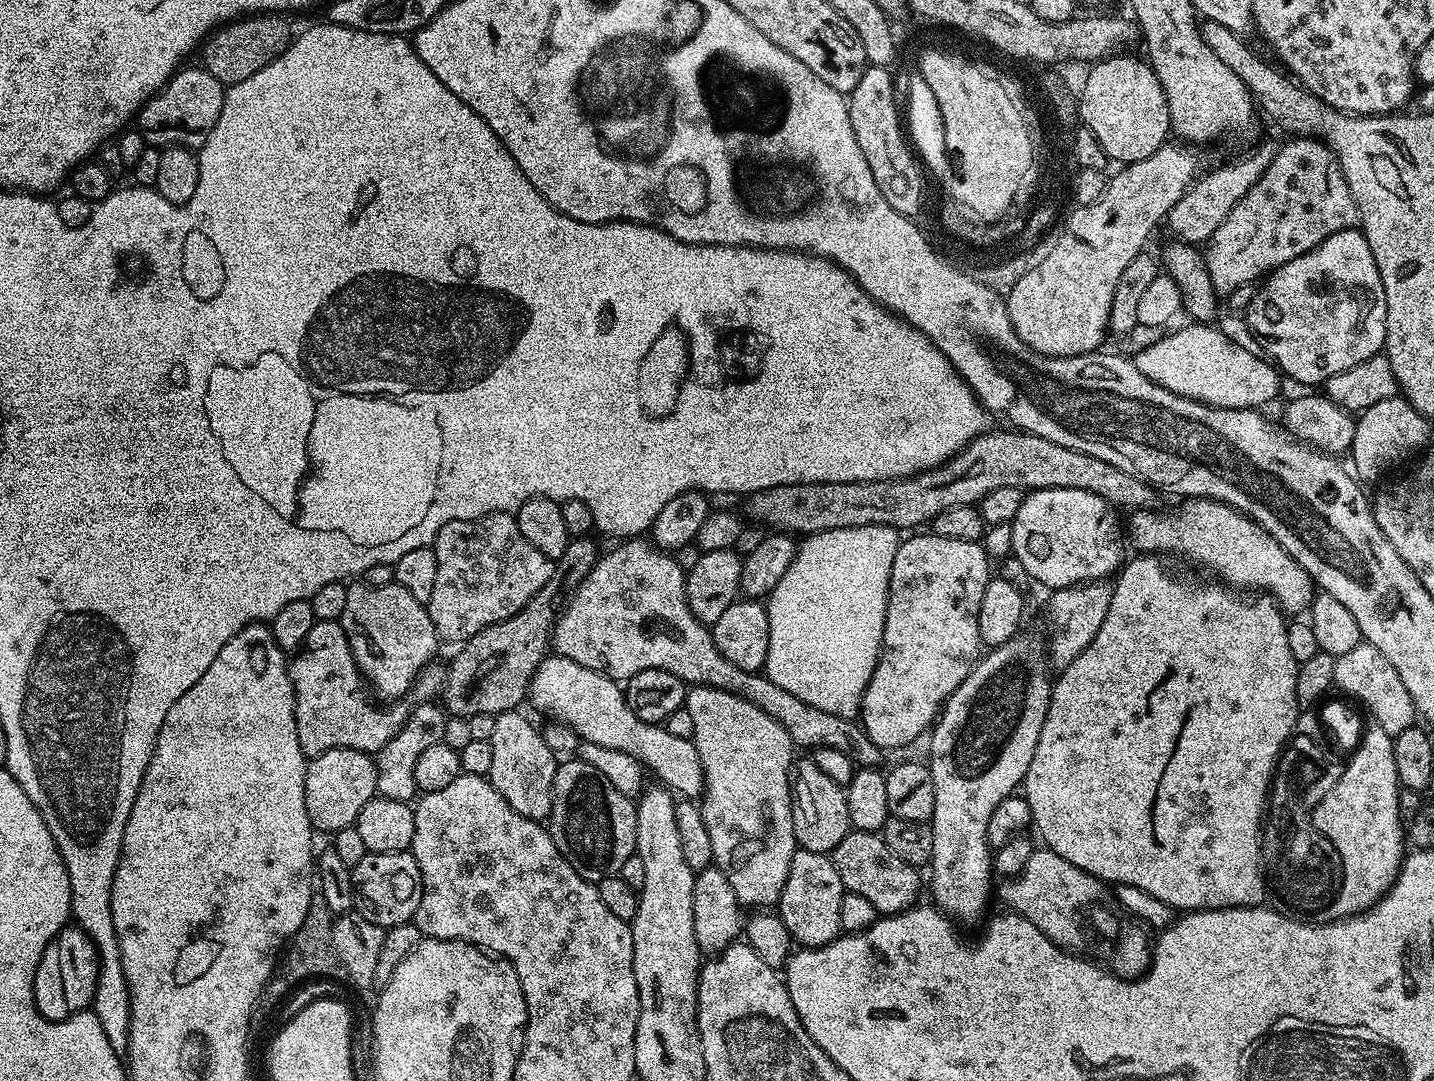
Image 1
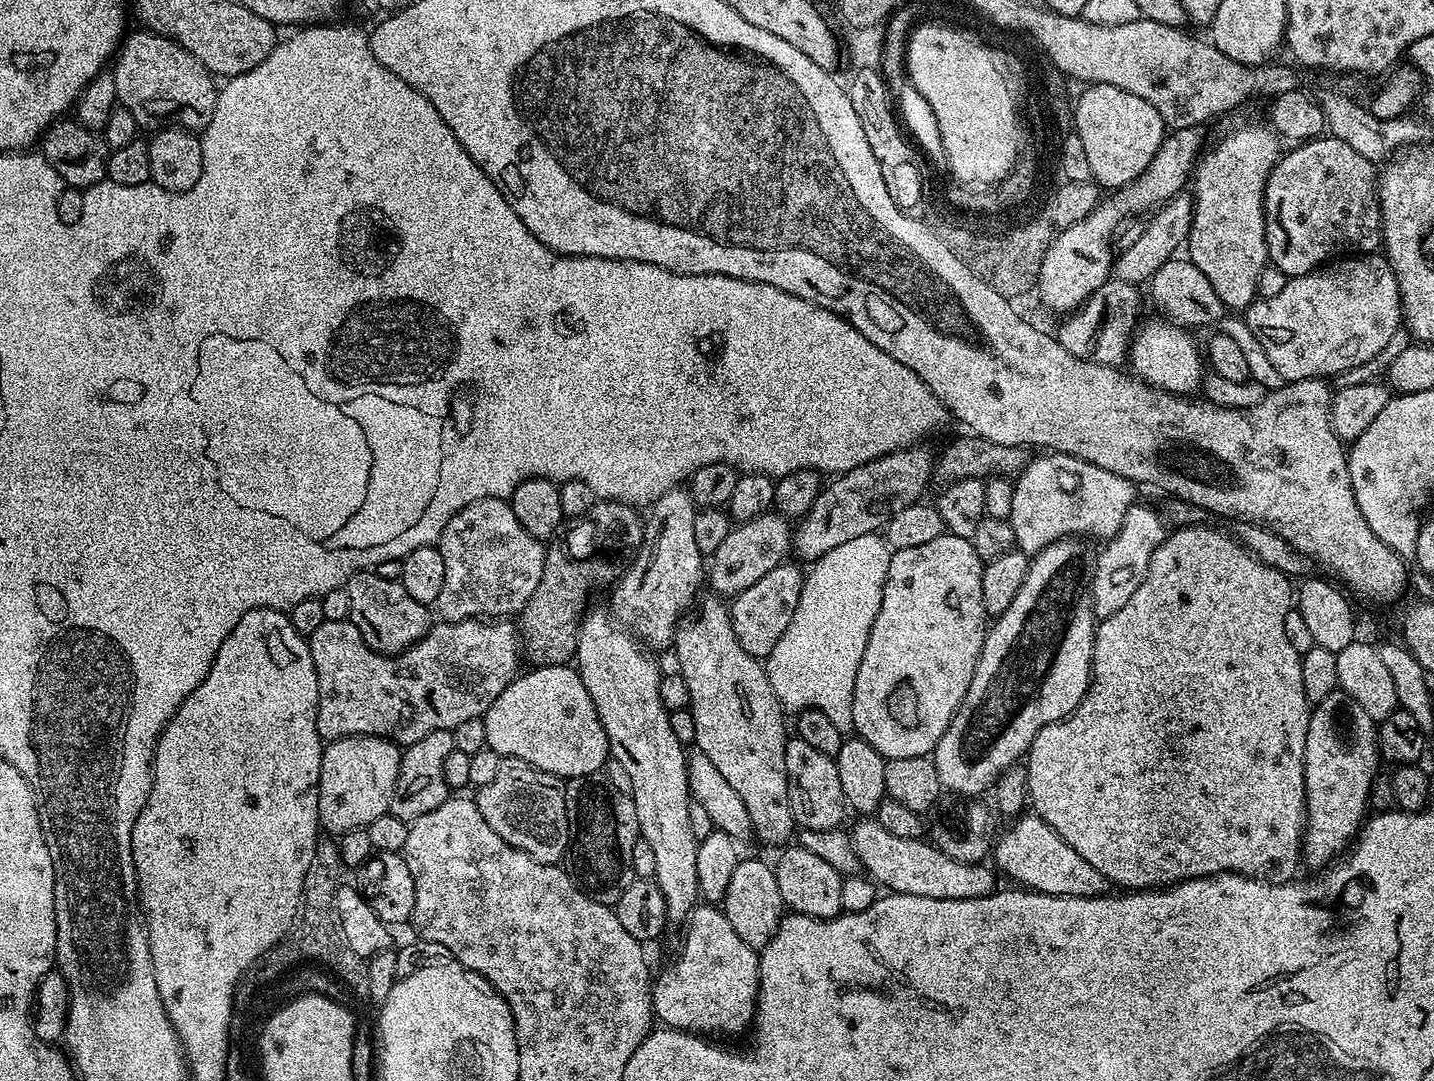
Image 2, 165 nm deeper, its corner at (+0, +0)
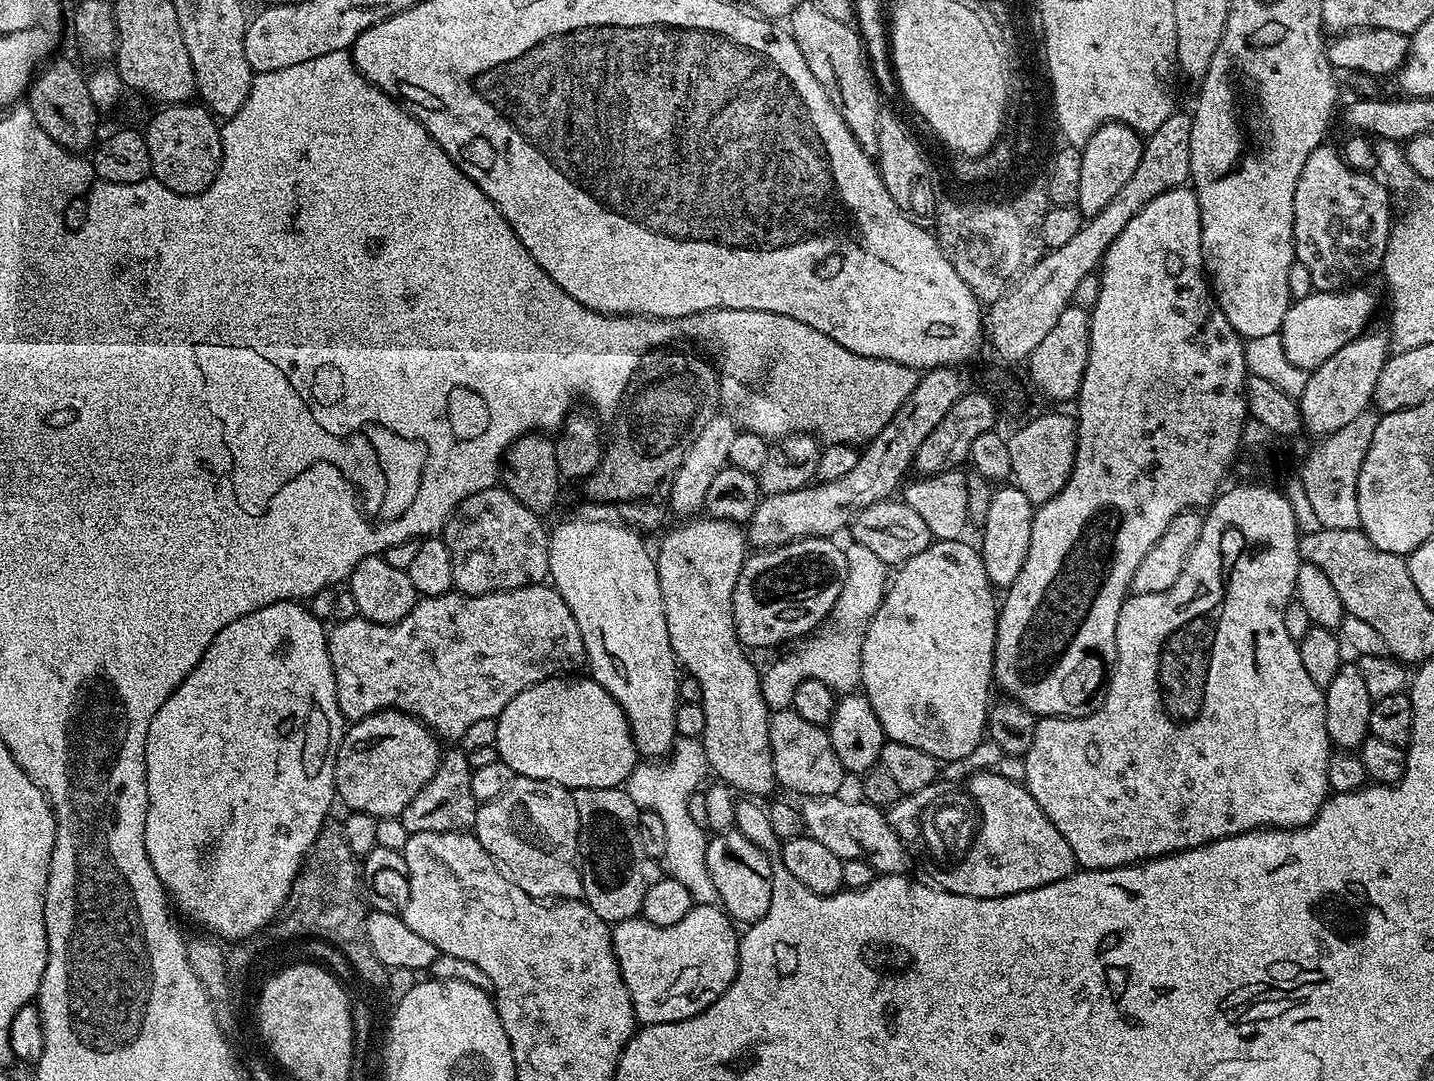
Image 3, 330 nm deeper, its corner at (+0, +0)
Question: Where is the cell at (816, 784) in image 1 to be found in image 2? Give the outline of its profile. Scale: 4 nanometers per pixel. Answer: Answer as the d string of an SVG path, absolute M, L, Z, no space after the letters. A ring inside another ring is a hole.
M799 738L789 739L786 746L786 778L792 816L801 829L809 828L821 832L839 828L845 823L843 820L846 805L842 794L842 781L838 778L838 766L833 757L814 750L814 746L802 742Z

